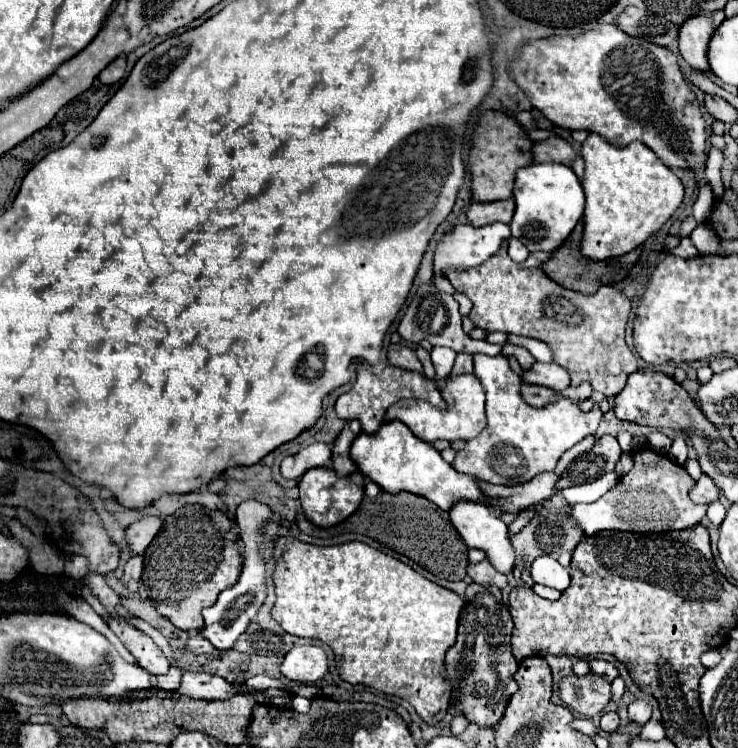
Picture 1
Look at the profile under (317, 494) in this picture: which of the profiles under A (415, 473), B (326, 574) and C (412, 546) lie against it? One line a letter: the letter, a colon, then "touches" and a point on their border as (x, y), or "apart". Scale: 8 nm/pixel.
A: touches (363, 473)
B: apart
C: touches (332, 525)

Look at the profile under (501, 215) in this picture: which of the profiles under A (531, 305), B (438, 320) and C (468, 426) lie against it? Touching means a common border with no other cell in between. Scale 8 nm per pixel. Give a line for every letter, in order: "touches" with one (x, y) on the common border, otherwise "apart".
A: apart
B: apart
C: apart

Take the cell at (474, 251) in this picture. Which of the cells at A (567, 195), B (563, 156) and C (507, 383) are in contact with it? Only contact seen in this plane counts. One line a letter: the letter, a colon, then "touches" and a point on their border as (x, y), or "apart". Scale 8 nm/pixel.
A: touches (510, 230)
B: apart
C: apart

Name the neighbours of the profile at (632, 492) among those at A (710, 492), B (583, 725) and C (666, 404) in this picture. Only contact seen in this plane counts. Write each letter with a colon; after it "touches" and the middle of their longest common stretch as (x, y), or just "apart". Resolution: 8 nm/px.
A: touches (692, 499)
B: apart
C: apart

